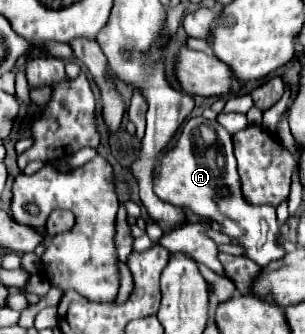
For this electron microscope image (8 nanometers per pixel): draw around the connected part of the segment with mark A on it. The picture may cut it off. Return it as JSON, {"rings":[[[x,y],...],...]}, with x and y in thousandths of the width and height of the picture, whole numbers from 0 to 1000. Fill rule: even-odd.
{"rings":[[[643,347],[597,371],[584,425],[531,461],[505,503],[498,557],[525,599],[610,623],[662,659],[721,671],[721,695],[780,725],[800,743],[800,766],[846,796],[872,796],[938,760],[911,725],[918,677],[898,617],[833,617],[800,599],[774,473],[761,461],[761,407],[708,359]]]}

